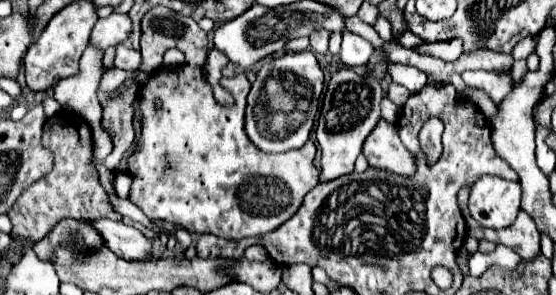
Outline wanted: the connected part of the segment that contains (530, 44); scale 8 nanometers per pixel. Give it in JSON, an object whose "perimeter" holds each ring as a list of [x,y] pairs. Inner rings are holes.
{"perimeter":[[[527,36],[522,41],[520,41],[513,49],[511,55],[514,60],[519,60],[522,58],[528,58],[528,56],[536,51],[537,46],[536,36]]]}

